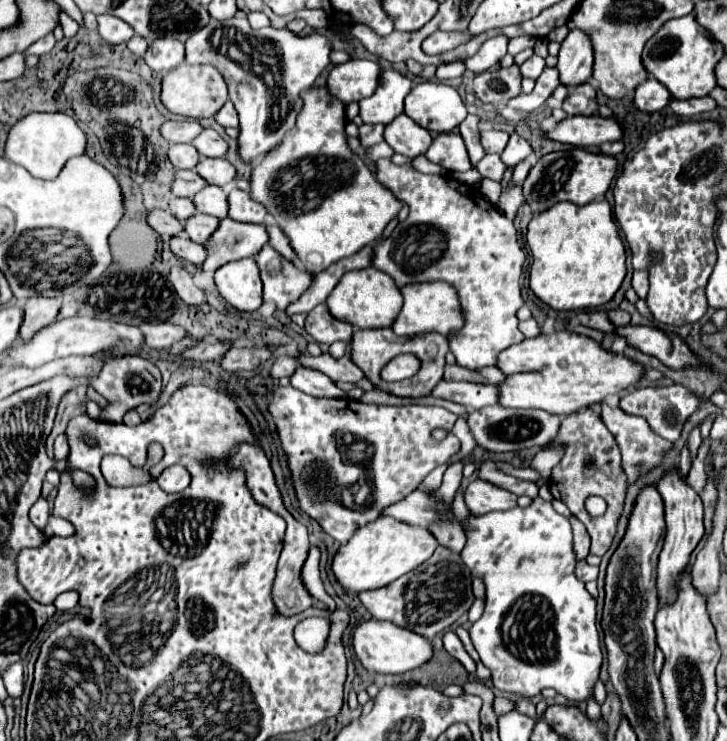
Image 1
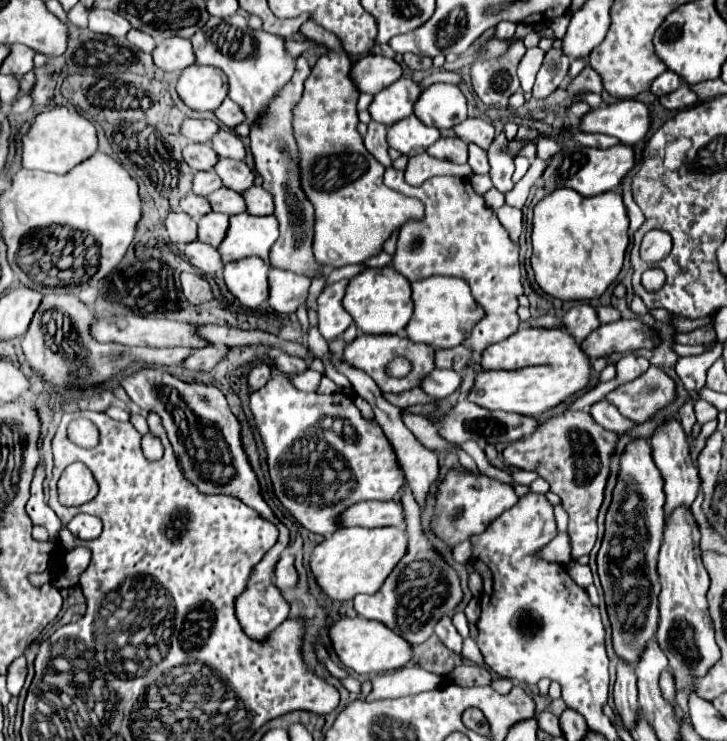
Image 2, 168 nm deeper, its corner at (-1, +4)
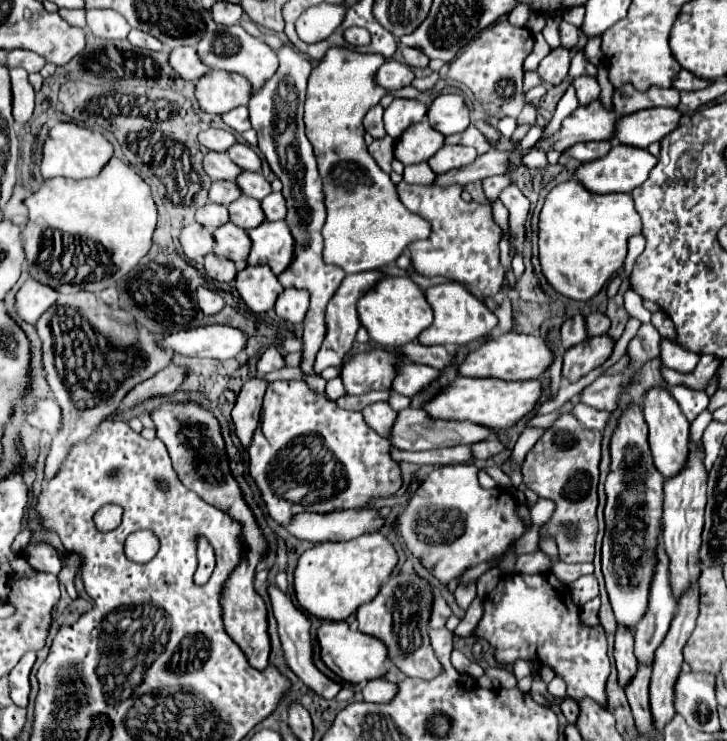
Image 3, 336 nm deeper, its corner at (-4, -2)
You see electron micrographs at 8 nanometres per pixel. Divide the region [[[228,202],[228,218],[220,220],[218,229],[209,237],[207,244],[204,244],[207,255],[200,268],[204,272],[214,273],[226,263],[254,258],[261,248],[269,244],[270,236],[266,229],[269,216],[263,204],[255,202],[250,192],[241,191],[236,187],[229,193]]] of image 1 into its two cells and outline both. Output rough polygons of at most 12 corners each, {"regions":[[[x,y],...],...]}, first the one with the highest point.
{"regions":[[[234,188],[228,218],[267,224],[268,211],[250,192]],[[222,219],[200,269],[254,258],[266,224]]]}

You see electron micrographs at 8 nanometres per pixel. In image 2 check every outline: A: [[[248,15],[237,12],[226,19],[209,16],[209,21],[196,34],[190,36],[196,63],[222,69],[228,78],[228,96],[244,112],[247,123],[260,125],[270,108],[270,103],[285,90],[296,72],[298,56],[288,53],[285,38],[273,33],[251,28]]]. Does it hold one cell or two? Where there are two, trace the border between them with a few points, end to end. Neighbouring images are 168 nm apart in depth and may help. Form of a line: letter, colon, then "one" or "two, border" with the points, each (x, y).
A: one

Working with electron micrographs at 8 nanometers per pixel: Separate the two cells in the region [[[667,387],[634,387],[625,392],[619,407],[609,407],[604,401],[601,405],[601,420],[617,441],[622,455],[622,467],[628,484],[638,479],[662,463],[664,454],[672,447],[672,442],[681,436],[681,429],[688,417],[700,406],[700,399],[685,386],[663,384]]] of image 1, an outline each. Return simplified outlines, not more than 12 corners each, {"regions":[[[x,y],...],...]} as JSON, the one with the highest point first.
{"regions":[[[685,386],[634,387],[619,408],[675,442],[700,399]],[[600,403],[628,484],[662,463],[672,442],[645,419]]]}

